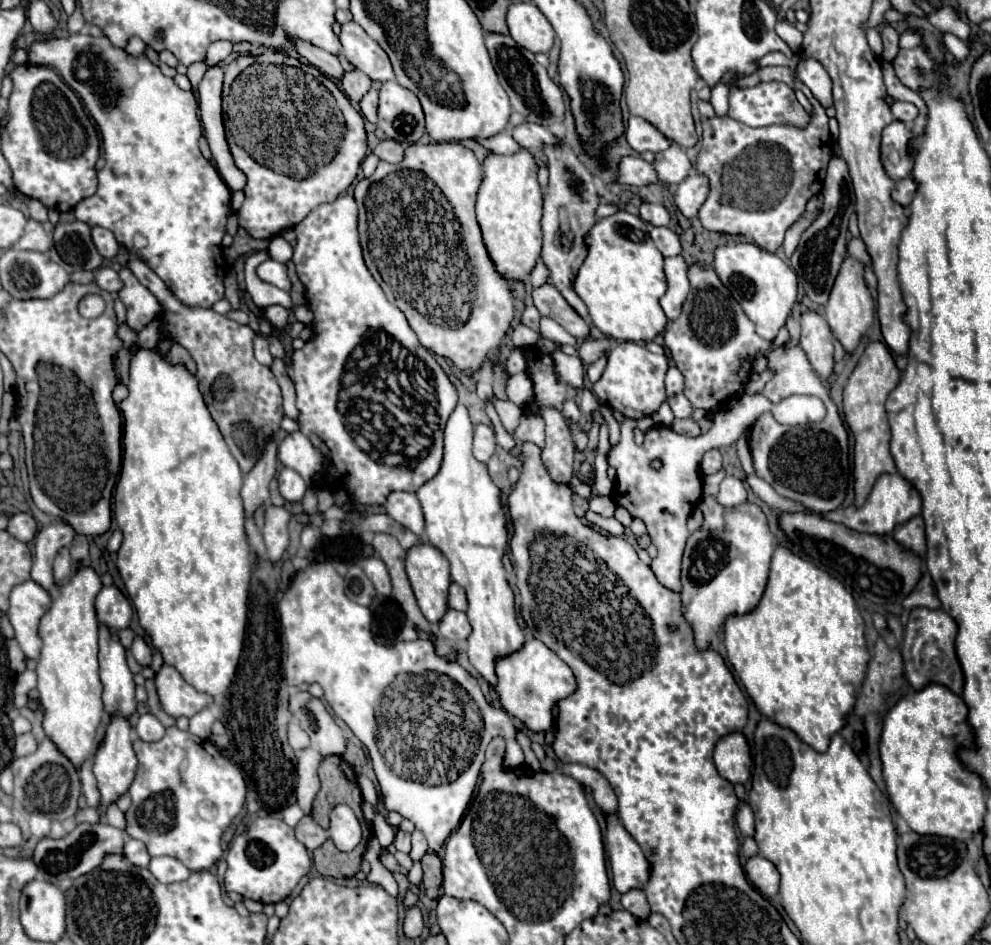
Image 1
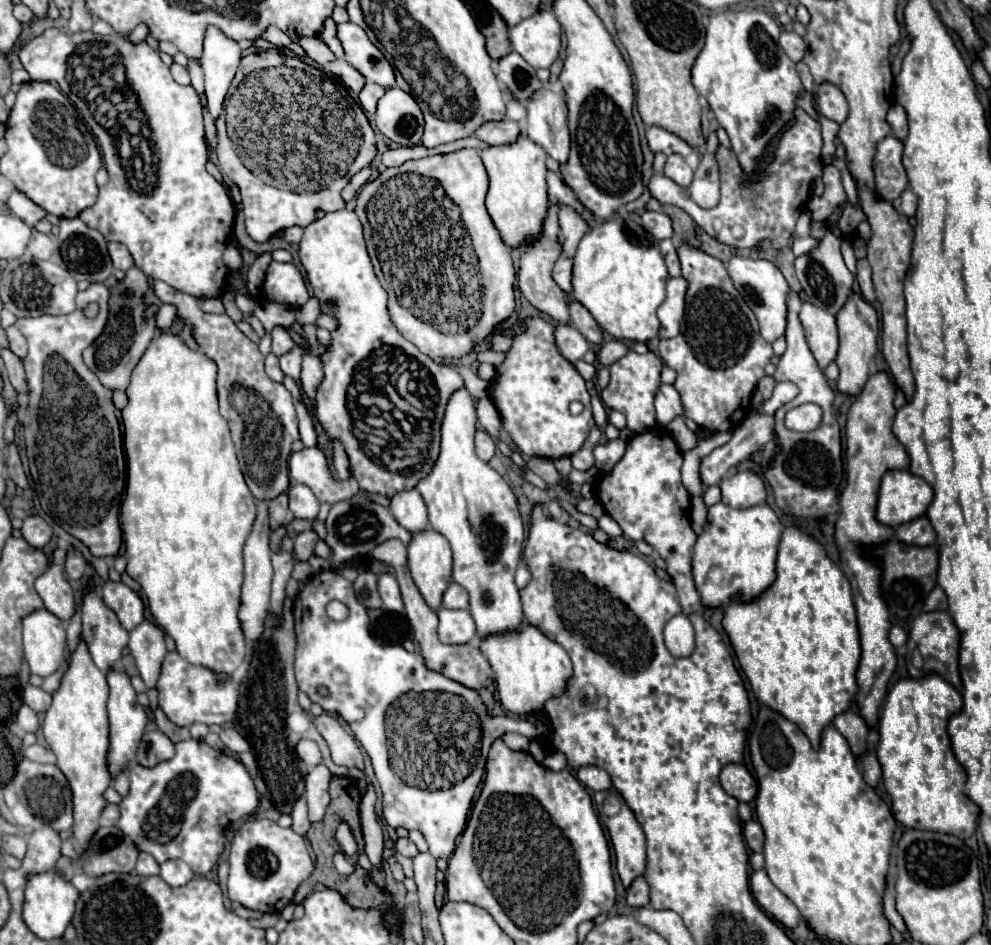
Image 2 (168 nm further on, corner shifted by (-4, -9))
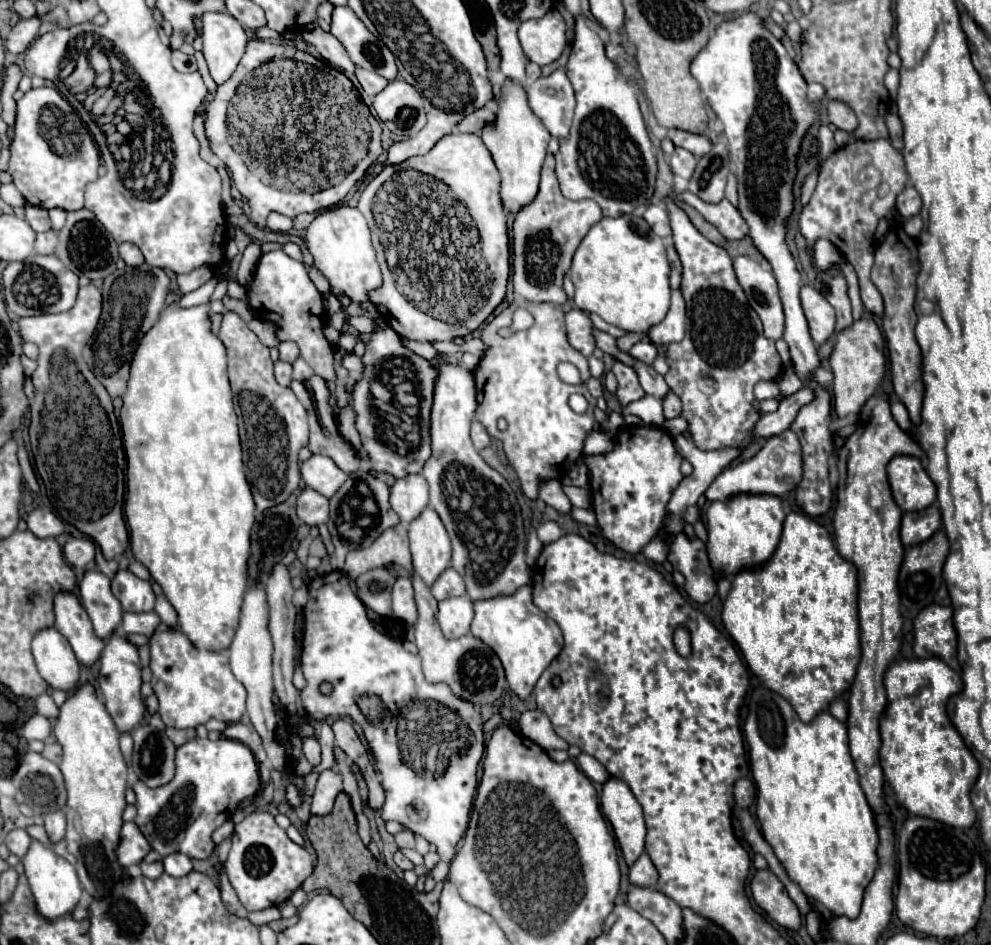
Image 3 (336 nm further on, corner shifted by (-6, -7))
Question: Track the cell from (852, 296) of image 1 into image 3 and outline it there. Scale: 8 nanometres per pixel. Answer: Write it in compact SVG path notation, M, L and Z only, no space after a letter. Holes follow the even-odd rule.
M860 318L850 328L842 330L836 336L836 348L830 356L830 368L834 374L832 390L834 390L834 410L838 418L844 418L848 414L860 414L866 400L876 394L878 384L882 382L886 372L884 336L876 326L876 322L872 322L870 318Z

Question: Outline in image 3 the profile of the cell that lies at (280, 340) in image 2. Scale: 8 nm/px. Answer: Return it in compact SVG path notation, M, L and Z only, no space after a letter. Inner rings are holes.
M280 342L278 350L280 350L280 360L290 362L290 364L294 362L294 358L300 356L300 350L298 350L298 346L294 342Z

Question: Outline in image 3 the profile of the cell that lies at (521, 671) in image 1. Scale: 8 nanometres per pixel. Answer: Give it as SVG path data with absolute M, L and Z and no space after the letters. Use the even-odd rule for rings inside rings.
M522 586L514 594L474 600L474 620L470 632L498 654L512 692L522 700L530 696L540 674L562 650L562 630L550 616L534 606L530 586Z

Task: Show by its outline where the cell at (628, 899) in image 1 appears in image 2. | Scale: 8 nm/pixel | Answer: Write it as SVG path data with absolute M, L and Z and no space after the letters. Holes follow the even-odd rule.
M636 878L628 890L628 898L626 898L628 906L638 910L638 908L644 908L650 904L650 898L648 898L648 884L644 878Z

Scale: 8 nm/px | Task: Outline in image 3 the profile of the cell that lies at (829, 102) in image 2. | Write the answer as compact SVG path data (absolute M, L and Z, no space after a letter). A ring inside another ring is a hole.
M830 102L828 104L828 116L830 116L830 122L836 126L836 128L840 128L840 130L844 130L844 132L854 132L856 128L858 128L858 118L856 118L856 114L846 106L846 104L842 104L842 102Z

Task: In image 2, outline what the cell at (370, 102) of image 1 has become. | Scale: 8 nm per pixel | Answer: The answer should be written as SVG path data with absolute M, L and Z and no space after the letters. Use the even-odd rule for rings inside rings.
M368 82L366 86L364 86L364 90L360 92L360 104L362 104L362 108L364 108L364 112L368 114L368 116L372 116L374 112L376 112L376 104L378 104L378 100L384 96L384 88L382 86L378 86L378 84L372 84L372 82Z

